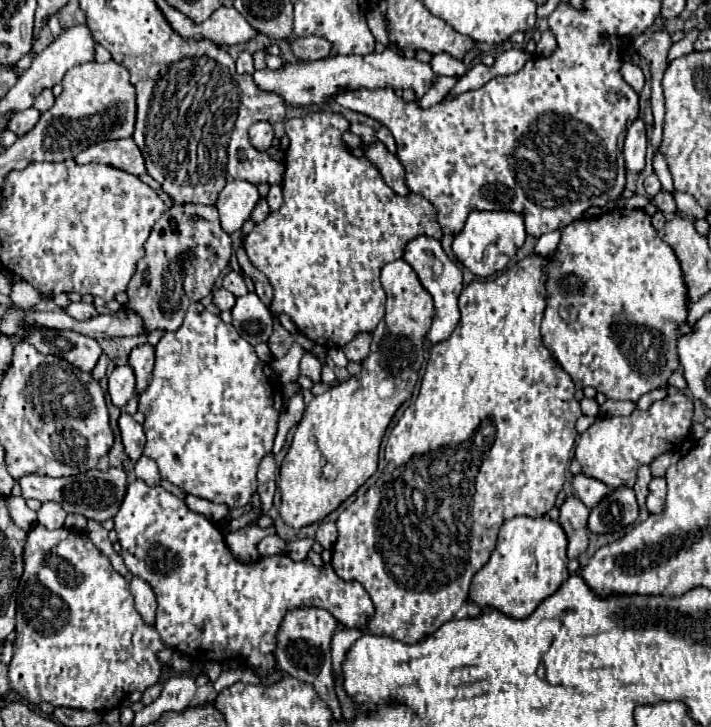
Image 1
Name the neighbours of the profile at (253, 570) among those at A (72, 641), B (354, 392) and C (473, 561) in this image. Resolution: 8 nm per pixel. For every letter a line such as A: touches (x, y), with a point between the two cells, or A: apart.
A: touches (160, 635)
B: apart
C: touches (363, 587)

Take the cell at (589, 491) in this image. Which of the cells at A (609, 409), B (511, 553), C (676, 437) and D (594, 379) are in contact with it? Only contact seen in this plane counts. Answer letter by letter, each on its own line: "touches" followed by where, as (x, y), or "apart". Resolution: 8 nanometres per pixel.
A: apart
B: apart
C: touches (596, 479)
D: apart

